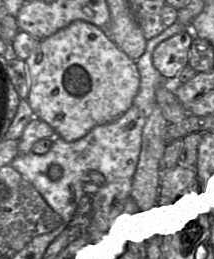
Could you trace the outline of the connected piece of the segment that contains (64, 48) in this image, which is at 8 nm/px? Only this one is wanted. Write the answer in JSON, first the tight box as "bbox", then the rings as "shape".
{"bbox":[25,20,140,143],"shape":[[[76,20],[52,36],[40,40],[38,47],[25,60],[25,63],[29,79],[29,95],[27,101],[34,113],[34,117],[49,124],[54,129],[56,136],[68,143],[78,141],[85,137],[95,127],[110,123],[121,117],[132,106],[133,100],[137,95],[140,86],[140,74],[136,61],[129,58],[111,40],[106,29],[101,29],[93,24],[81,20]]]}

